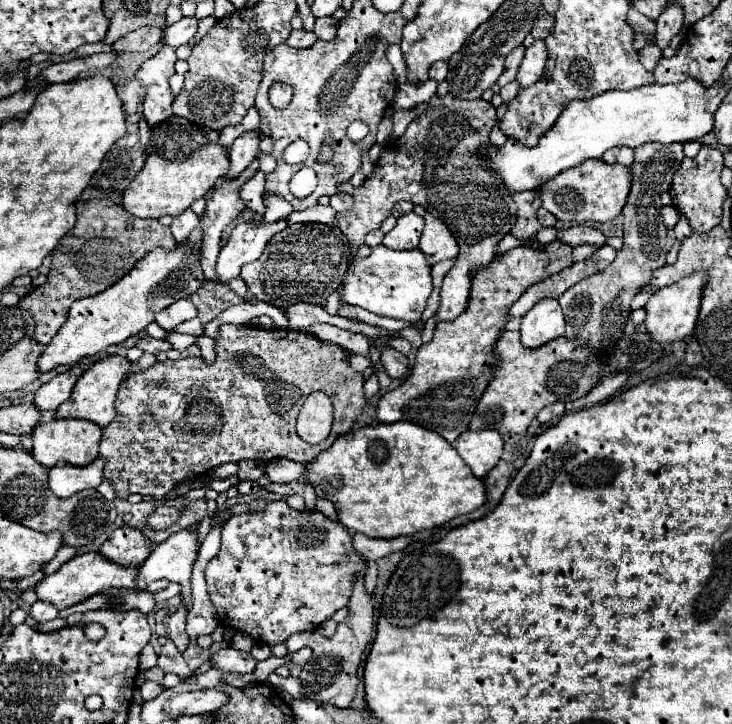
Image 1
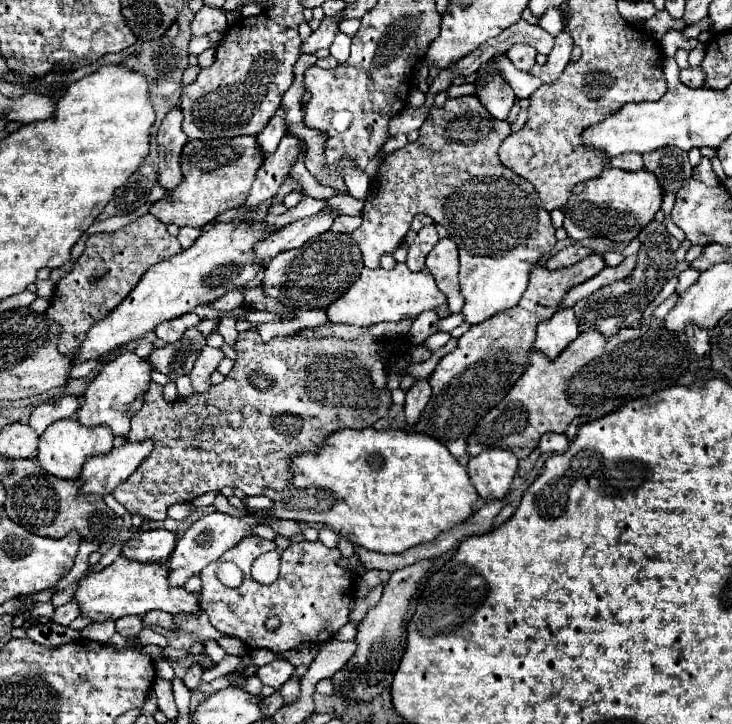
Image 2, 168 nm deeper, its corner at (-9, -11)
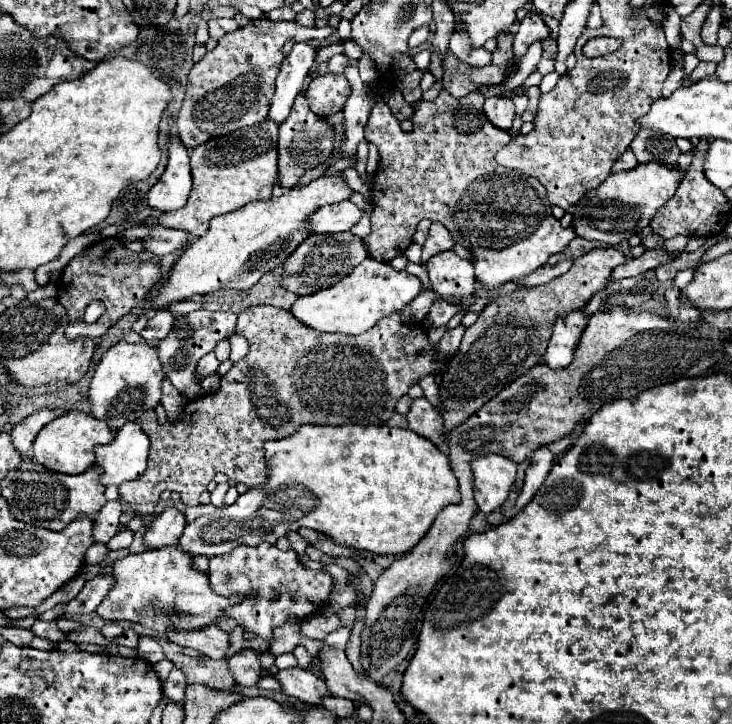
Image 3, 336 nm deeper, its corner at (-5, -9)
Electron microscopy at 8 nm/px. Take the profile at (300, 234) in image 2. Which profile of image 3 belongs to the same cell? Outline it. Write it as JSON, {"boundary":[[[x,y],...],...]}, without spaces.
{"boundary":[[[350,200],[324,206],[314,214],[314,232],[318,234],[336,234],[350,230],[360,218],[364,216],[364,210],[352,204]]]}

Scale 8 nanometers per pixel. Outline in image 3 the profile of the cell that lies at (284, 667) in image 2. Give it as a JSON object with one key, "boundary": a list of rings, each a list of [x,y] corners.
{"boundary":[[[288,668],[288,670],[280,670],[276,676],[282,684],[284,694],[298,698],[300,702],[322,706],[322,698],[332,696],[326,686],[326,680],[322,676],[316,676],[312,670]]]}

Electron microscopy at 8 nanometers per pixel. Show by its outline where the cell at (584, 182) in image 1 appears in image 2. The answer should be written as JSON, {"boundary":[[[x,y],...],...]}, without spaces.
{"boundary":[[[606,164],[600,176],[574,186],[566,206],[562,208],[564,230],[572,240],[584,240],[588,236],[604,236],[618,242],[630,242],[654,218],[660,204],[662,204],[662,188],[658,180],[654,180],[654,174],[646,170],[626,172]]]}

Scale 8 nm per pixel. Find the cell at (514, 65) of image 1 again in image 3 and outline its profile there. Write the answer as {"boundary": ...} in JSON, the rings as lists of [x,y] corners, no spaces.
{"boundary":[[[528,14],[522,22],[520,22],[520,28],[514,36],[514,54],[516,58],[524,56],[528,46],[534,42],[534,40],[544,40],[548,38],[548,26],[544,24],[542,16],[538,14]]]}

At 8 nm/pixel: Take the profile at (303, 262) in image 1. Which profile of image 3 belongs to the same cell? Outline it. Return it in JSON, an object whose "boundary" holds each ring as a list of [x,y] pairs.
{"boundary":[[[352,232],[342,234],[312,234],[308,242],[302,242],[298,250],[284,262],[284,286],[298,296],[314,294],[338,282],[338,278],[348,276],[364,258],[368,256],[364,242]]]}

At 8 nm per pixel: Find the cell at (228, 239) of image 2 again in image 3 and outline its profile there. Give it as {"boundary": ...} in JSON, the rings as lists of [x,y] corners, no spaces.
{"boundary":[[[336,172],[306,186],[294,186],[278,198],[256,200],[236,212],[214,218],[210,222],[210,230],[188,246],[172,268],[170,278],[162,286],[156,286],[146,302],[160,308],[176,300],[180,302],[192,296],[204,296],[222,288],[252,288],[266,272],[280,266],[312,234],[306,222],[318,208],[350,200],[352,192],[354,190],[344,182],[342,174]]]}

